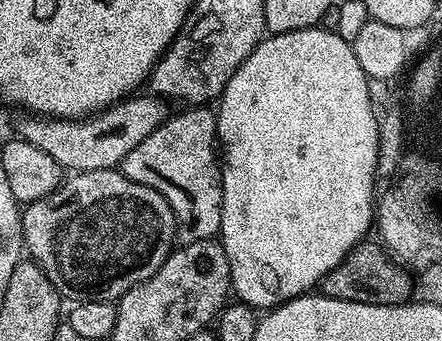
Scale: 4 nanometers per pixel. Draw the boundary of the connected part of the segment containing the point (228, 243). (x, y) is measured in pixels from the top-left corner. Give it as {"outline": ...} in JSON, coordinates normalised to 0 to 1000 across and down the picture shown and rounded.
{"outline":[[[710,79],[704,85],[679,85],[676,91],[649,91],[647,97],[620,97],[602,106],[600,117],[586,123],[577,138],[577,150],[568,150],[568,161],[559,161],[559,173],[532,208],[532,220],[523,220],[523,232],[509,249],[509,270],[495,287],[495,305],[489,311],[491,334],[491,399],[495,405],[495,469],[500,475],[500,557],[505,560],[505,595],[500,598],[500,677],[495,704],[500,721],[514,736],[514,771],[518,774],[518,830],[525,856],[532,862],[534,880],[550,894],[563,894],[577,912],[606,912],[624,906],[627,897],[649,889],[670,871],[692,868],[701,853],[715,850],[724,839],[731,806],[740,806],[740,795],[749,795],[749,783],[767,783],[767,771],[776,757],[819,707],[828,704],[833,677],[848,648],[848,557],[846,519],[851,513],[853,472],[853,367],[848,340],[839,331],[839,302],[828,287],[828,223],[821,196],[805,179],[805,150],[799,147],[792,123],[776,117],[771,106],[756,88]]]}

